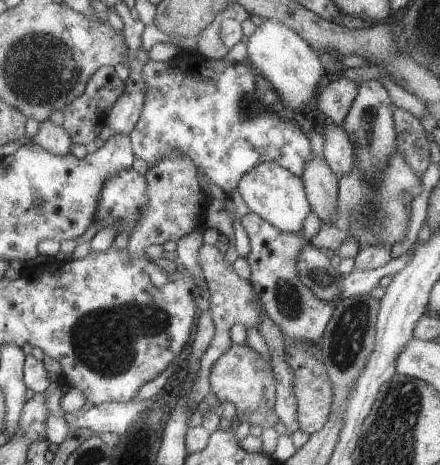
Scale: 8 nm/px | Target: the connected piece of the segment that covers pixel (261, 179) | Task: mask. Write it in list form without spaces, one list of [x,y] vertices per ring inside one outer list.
[[[274,161],[259,164],[244,174],[238,189],[252,212],[285,233],[300,233],[304,220],[312,211],[303,180]]]

